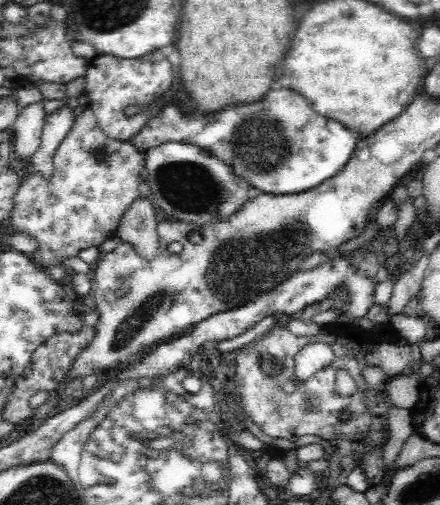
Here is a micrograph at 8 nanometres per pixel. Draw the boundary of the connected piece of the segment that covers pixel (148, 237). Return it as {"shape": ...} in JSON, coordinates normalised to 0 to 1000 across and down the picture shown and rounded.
{"shape":[[[314,390],[277,424],[261,469],[295,481],[311,507],[327,517],[350,517],[361,497],[359,440],[343,396]]]}

